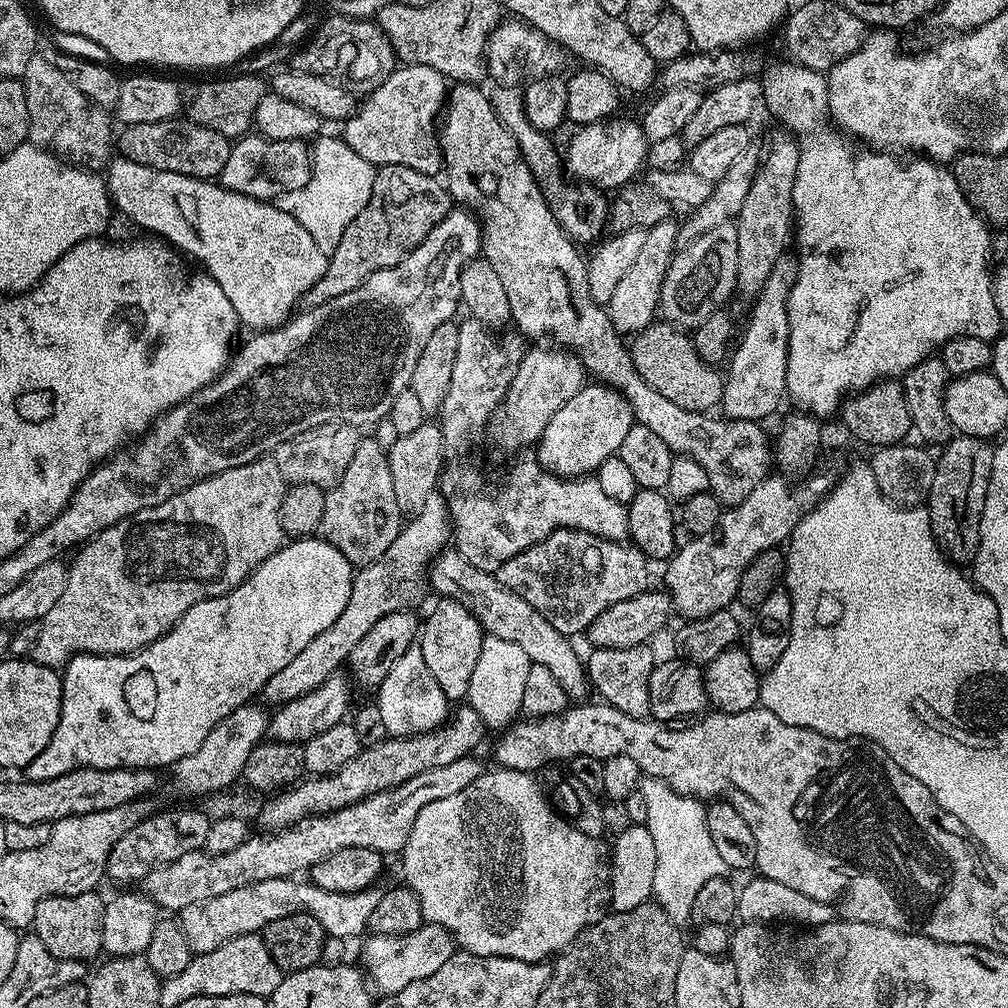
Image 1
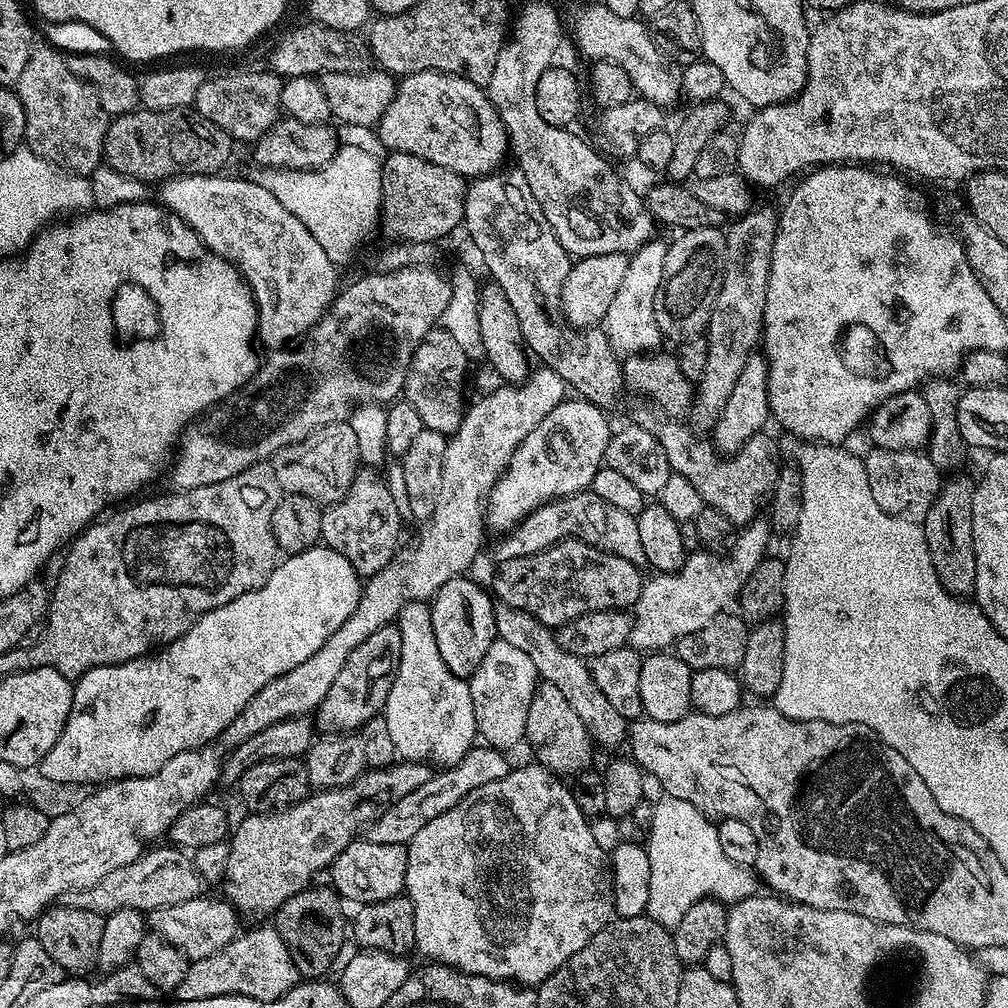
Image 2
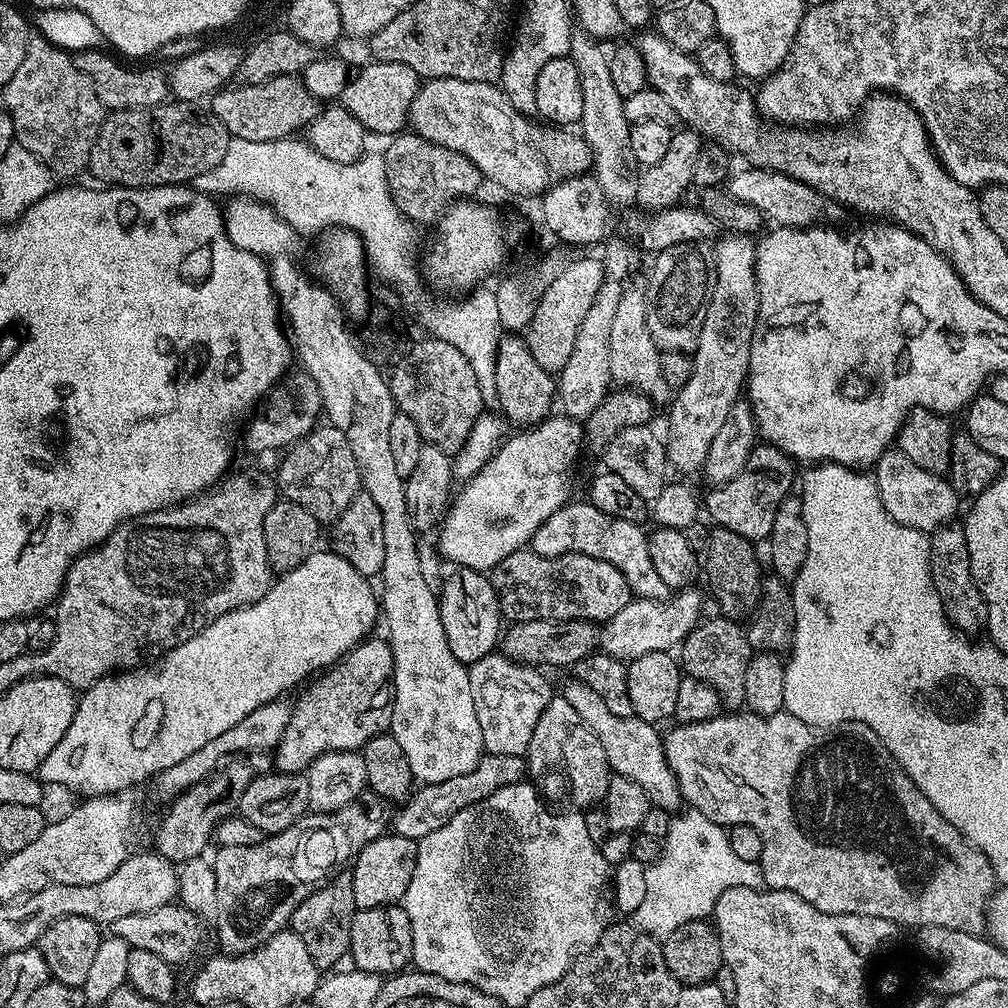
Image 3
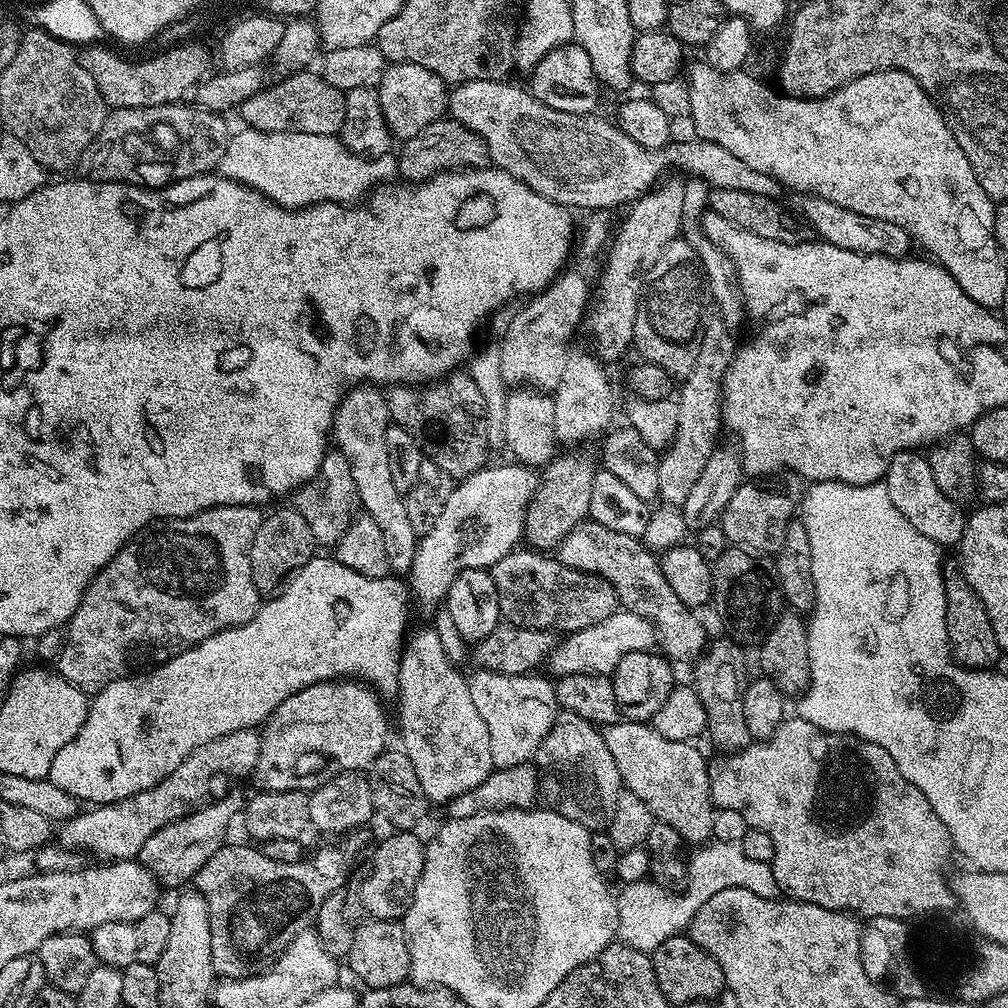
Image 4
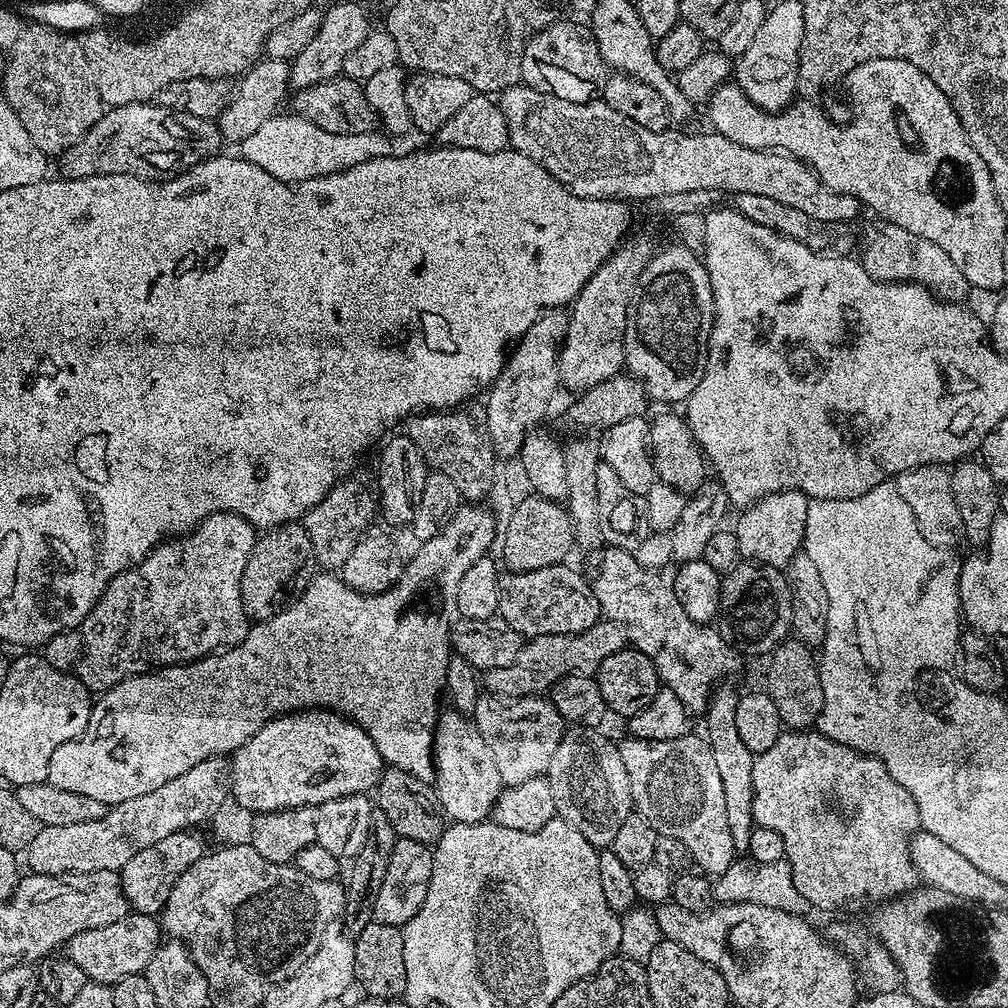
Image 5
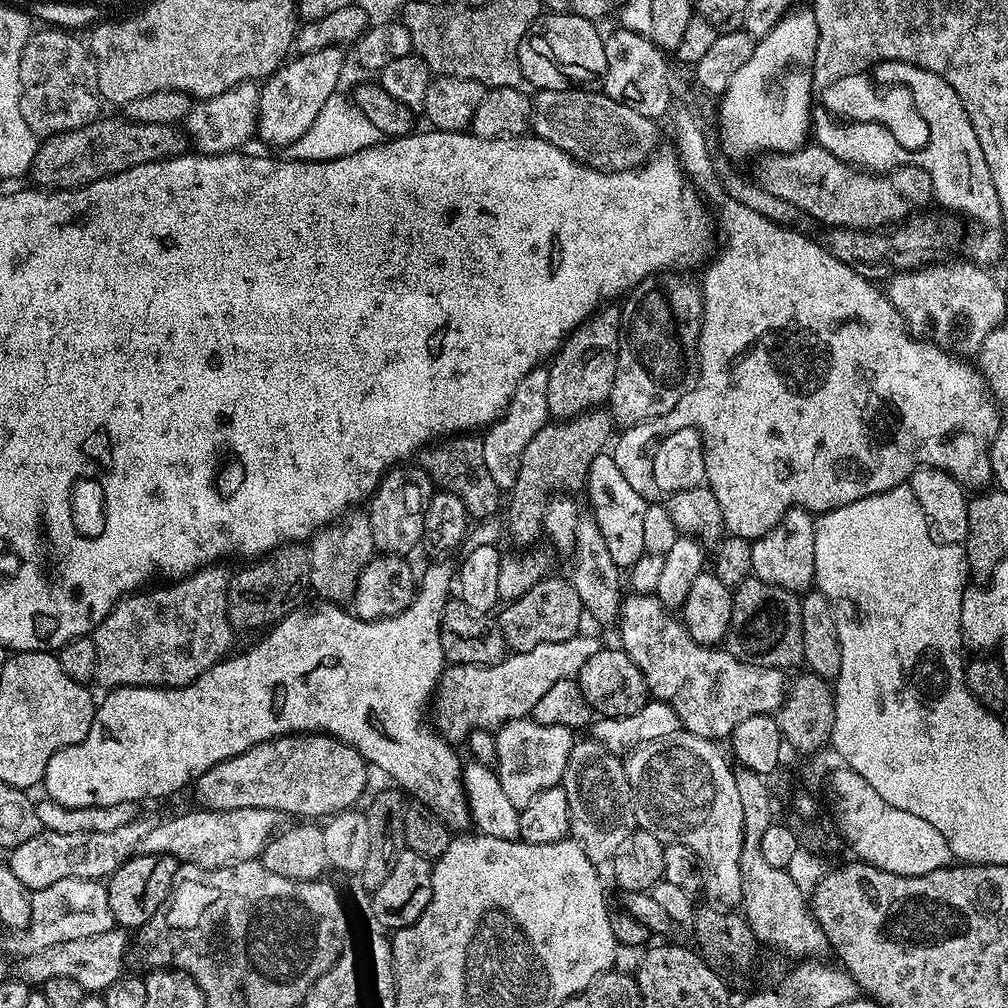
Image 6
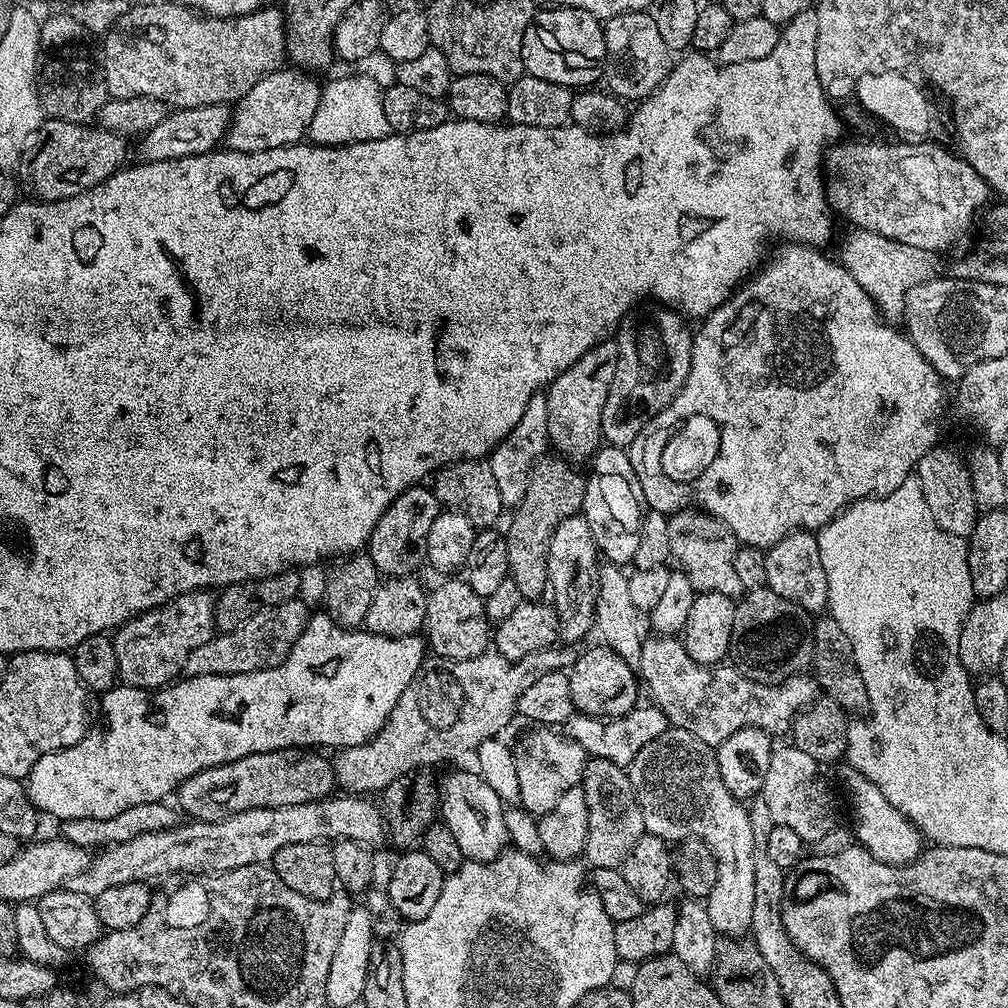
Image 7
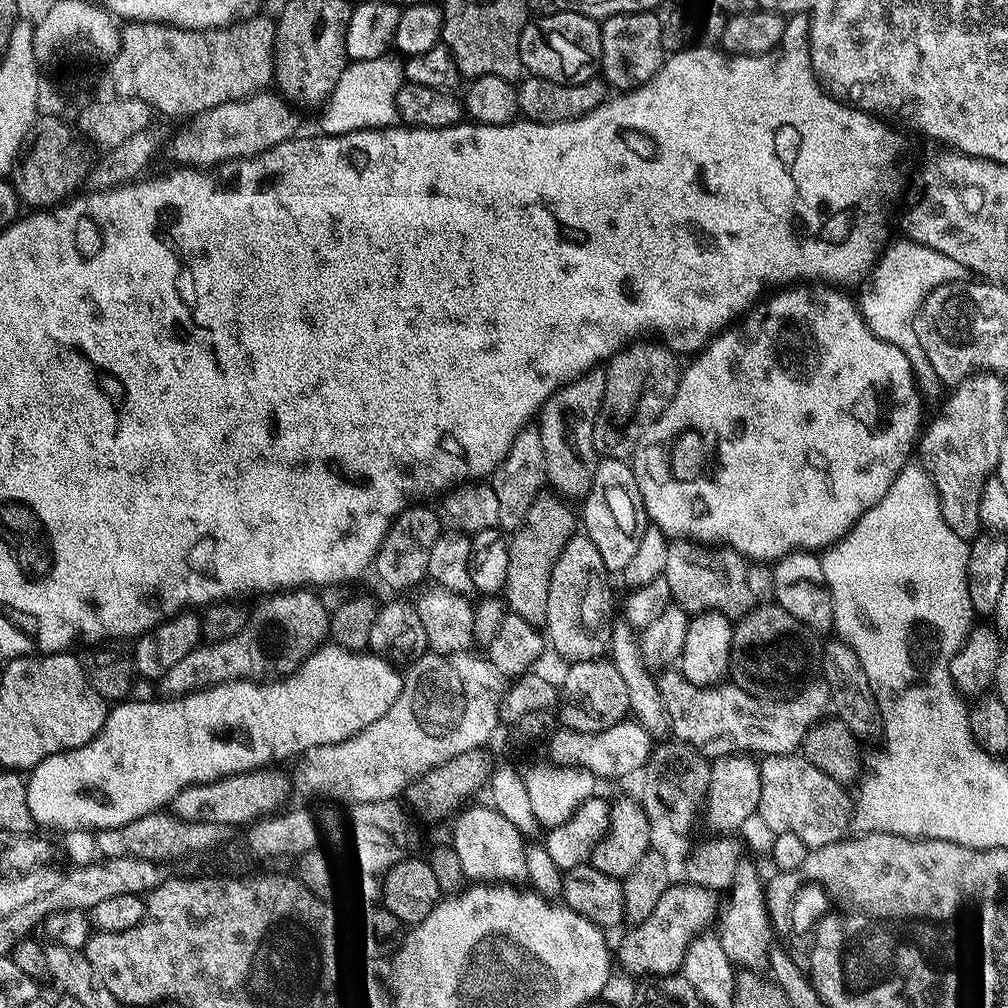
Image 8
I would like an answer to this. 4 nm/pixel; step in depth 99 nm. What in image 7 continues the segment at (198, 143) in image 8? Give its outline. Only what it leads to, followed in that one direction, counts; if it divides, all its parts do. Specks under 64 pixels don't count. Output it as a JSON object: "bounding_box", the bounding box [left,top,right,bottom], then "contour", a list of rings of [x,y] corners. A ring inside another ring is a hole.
{"bounding_box":[226,66,322,152],"contour":[[[281,66],[275,72],[270,73],[269,76],[264,76],[255,84],[244,97],[235,101],[234,107],[231,109],[232,121],[228,124],[228,134],[226,137],[226,144],[231,151],[234,152],[261,152],[262,150],[274,150],[275,148],[284,148],[287,144],[299,144],[305,139],[310,122],[314,118],[314,110],[318,110],[318,102],[320,101],[320,90],[322,87],[321,81],[316,81],[317,77],[311,72],[297,70],[292,66]]]}

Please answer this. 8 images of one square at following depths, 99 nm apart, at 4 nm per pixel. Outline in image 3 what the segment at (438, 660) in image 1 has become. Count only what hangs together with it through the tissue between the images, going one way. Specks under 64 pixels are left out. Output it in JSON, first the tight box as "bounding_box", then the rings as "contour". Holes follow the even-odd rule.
{"bounding_box":[438,567,502,666],"contour":[[[457,567],[455,571],[445,582],[444,589],[441,587],[438,592],[442,630],[446,630],[446,642],[450,642],[454,658],[471,666],[497,651],[502,640],[502,613],[492,581],[485,573],[461,567]]]}

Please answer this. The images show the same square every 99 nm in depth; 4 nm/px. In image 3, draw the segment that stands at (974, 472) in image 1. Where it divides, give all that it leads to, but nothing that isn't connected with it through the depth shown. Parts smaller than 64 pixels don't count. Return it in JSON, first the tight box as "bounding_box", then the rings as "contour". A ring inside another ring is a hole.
{"bounding_box":[927,523,988,634],"contour":[[[959,523],[943,524],[931,533],[927,541],[930,546],[930,574],[934,590],[942,602],[944,612],[953,628],[965,634],[985,631],[988,622],[988,607],[978,590],[970,570],[970,550],[966,550],[966,534]]]}

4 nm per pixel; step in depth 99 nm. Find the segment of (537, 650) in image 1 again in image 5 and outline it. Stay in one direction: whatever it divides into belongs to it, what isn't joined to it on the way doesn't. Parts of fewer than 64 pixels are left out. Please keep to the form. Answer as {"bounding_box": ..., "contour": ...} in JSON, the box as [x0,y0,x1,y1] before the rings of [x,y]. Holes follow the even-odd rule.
{"bounding_box":[618,734,738,869],"contour":[[[689,734],[669,740],[624,738],[624,741],[619,741],[618,747],[622,766],[626,766],[626,778],[630,778],[633,809],[644,816],[658,834],[678,838],[678,842],[688,848],[691,863],[697,869],[729,868],[737,859],[738,853],[726,818],[726,793],[722,791],[722,777],[718,774],[716,763],[710,754],[710,746],[703,735]]]}

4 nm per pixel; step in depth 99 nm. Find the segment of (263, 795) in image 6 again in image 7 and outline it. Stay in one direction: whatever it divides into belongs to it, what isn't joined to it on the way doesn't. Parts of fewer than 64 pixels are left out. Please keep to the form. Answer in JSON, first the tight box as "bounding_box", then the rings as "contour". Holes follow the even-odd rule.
{"bounding_box":[174,748,337,824],"contour":[[[283,748],[250,754],[222,766],[203,768],[180,784],[174,800],[179,811],[188,815],[185,817],[189,821],[201,824],[225,820],[234,814],[242,814],[242,810],[294,806],[322,800],[333,795],[332,788],[337,787],[337,782],[331,759],[319,754],[324,755],[316,750]]]}

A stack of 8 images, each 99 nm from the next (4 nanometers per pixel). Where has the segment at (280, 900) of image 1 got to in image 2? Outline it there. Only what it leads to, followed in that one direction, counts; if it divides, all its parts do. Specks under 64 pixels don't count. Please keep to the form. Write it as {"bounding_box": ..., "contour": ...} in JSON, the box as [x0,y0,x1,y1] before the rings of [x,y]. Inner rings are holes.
{"bounding_box":[146,894,238,961],"contour":[[[207,894],[190,898],[186,902],[174,902],[174,906],[162,906],[147,913],[146,924],[153,932],[157,932],[170,946],[183,952],[189,961],[201,960],[215,951],[222,950],[238,935],[238,917],[227,899],[211,900]]]}

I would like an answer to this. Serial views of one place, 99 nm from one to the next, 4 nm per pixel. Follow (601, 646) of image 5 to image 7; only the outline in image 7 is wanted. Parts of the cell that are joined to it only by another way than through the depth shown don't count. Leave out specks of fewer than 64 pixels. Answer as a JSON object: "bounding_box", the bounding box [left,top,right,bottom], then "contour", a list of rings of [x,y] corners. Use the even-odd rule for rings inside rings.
{"bounding_box":[331,647,574,794],"contour":[[[560,647],[543,648],[513,661],[485,654],[469,660],[436,658],[433,664],[425,663],[410,686],[402,690],[402,698],[398,698],[379,734],[365,744],[339,749],[331,757],[337,785],[348,794],[380,794],[394,778],[432,766],[428,764],[475,753],[480,743],[501,735],[500,731],[517,715],[518,698],[532,682],[542,674],[571,665],[574,652]]]}

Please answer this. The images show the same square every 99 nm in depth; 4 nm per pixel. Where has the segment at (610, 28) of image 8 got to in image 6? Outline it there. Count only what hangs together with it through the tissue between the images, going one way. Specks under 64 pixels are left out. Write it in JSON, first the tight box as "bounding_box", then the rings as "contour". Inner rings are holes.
{"bounding_box":[602,26,674,121],"contour":[[[623,26],[617,28],[617,32],[604,36],[606,50],[606,74],[602,81],[604,95],[614,98],[614,102],[622,102],[622,106],[630,106],[630,110],[642,114],[642,118],[659,121],[660,116],[667,117],[674,104],[672,80],[668,77],[669,57],[648,37]]]}

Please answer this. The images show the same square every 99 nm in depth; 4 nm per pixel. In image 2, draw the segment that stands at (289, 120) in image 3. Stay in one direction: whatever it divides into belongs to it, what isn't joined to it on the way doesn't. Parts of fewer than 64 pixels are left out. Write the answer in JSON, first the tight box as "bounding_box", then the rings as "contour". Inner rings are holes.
{"bounding_box":[194,70,284,142],"contour":[[[271,70],[265,72],[232,72],[229,76],[209,75],[198,86],[194,111],[218,126],[233,141],[255,142],[278,122],[281,115],[280,95],[284,80]]]}

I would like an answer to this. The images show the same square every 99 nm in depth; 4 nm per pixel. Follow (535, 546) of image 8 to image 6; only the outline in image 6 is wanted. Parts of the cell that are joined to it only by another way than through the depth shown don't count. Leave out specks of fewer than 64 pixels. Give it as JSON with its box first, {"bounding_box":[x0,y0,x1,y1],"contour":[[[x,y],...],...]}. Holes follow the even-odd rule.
{"bounding_box":[506,410,614,546],"contour":[[[589,410],[580,412],[577,416],[546,423],[542,426],[542,430],[538,430],[538,434],[534,434],[534,438],[530,438],[530,446],[526,446],[522,454],[518,478],[510,490],[509,496],[512,497],[509,500],[507,497],[506,500],[508,532],[516,543],[513,545],[532,546],[539,541],[536,539],[541,539],[544,515],[550,497],[561,490],[578,487],[581,489],[585,485],[590,462],[594,462],[594,458],[598,458],[598,454],[605,451],[613,435],[612,428],[614,429],[614,421],[611,411]],[[608,435],[610,435],[609,440]]]}

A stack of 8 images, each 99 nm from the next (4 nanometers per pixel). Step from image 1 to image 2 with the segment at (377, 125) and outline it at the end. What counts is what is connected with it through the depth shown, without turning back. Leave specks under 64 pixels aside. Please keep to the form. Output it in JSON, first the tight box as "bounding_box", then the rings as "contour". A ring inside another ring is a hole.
{"bounding_box":[378,72,510,178],"contour":[[[419,72],[403,77],[378,125],[388,152],[414,154],[446,166],[459,176],[475,178],[495,172],[510,152],[508,132],[498,110],[481,85],[445,72]]]}

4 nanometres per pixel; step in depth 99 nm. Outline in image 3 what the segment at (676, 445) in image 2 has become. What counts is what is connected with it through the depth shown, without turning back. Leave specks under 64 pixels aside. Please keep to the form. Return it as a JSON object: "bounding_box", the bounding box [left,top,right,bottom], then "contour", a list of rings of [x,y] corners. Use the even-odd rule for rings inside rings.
{"bounding_box":[706,442,798,542],"contour":[[[767,442],[757,443],[752,457],[746,462],[742,474],[730,482],[711,489],[706,500],[706,516],[713,525],[734,530],[734,534],[742,534],[742,538],[753,542],[767,541],[774,530],[774,514],[778,514],[778,506],[793,491],[798,480],[798,468],[792,457],[787,456]]]}

